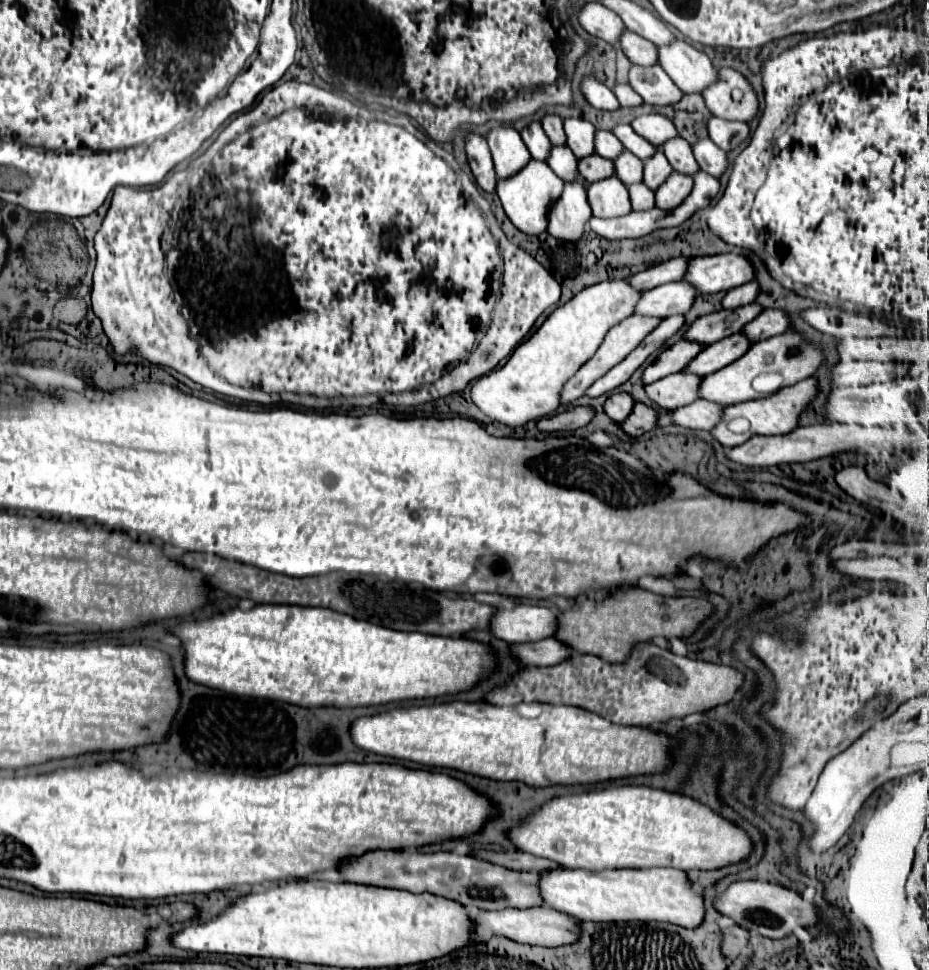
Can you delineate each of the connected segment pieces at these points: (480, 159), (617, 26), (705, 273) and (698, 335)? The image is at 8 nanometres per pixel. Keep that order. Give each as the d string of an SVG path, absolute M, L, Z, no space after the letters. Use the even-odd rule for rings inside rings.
M469 133L467 135L467 157L469 157L469 165L471 171L477 179L477 185L485 191L485 193L493 193L497 187L497 175L493 169L493 161L491 161L491 153L487 147L487 141L479 135Z
M587 3L579 13L579 23L589 35L599 37L611 45L617 45L621 35L627 31L621 17L601 3Z
M723 253L697 257L689 263L685 281L693 283L699 293L719 293L753 281L755 269L745 255Z
M749 303L737 309L721 309L717 313L699 317L685 333L685 339L697 341L703 345L717 343L733 333L739 333L749 321L753 321L763 311L761 305Z

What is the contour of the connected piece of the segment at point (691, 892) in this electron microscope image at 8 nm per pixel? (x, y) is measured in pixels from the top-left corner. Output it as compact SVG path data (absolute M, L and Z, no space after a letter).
M557 869L541 875L541 895L547 907L565 911L573 919L581 921L665 921L695 929L705 919L703 893L695 891L687 873L679 869L607 869L607 871Z

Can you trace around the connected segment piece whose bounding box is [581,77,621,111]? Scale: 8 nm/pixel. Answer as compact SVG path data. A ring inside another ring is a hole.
M587 77L587 79L583 81L581 89L583 89L583 95L587 97L587 101L589 101L593 107L597 107L597 109L615 111L615 109L621 107L619 101L617 101L617 97L613 95L613 91L611 91L609 87L605 87L603 83L599 83L597 79L593 79L593 77Z

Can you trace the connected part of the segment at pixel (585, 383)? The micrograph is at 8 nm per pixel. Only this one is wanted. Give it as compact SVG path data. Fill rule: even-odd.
M635 313L635 315L627 317L627 319L623 319L621 323L617 323L617 325L607 333L607 337L605 337L605 341L601 343L601 347L597 349L597 353L595 353L595 355L577 371L577 375L573 375L573 379L569 379L569 383L563 387L563 391L561 391L563 403L571 403L571 401L583 397L585 391L589 389L589 385L593 385L593 383L595 383L597 379L601 379L609 369L613 369L617 363L621 363L659 323L661 323L661 319L657 319L657 317L647 317L647 315L639 315L639 313Z

